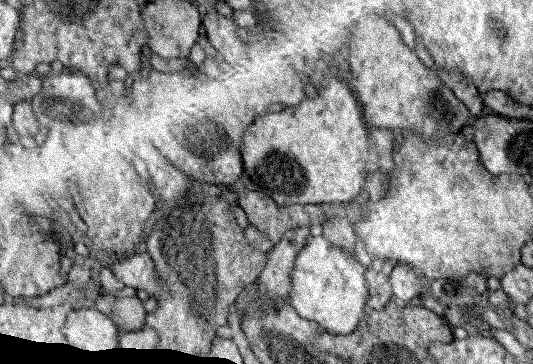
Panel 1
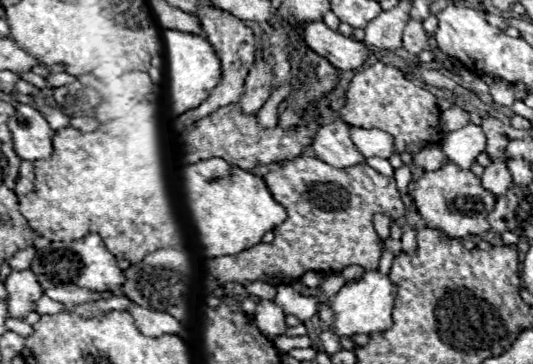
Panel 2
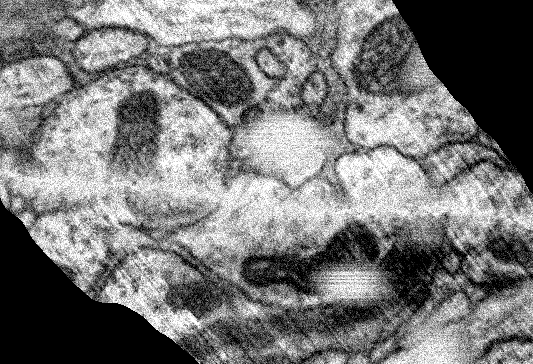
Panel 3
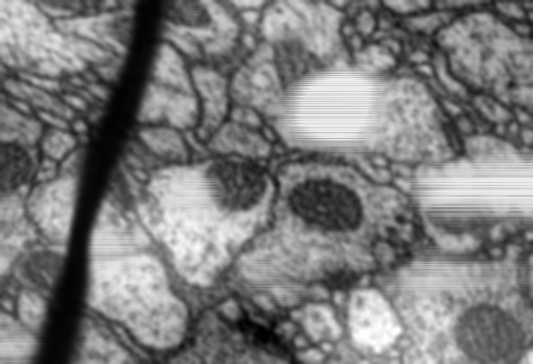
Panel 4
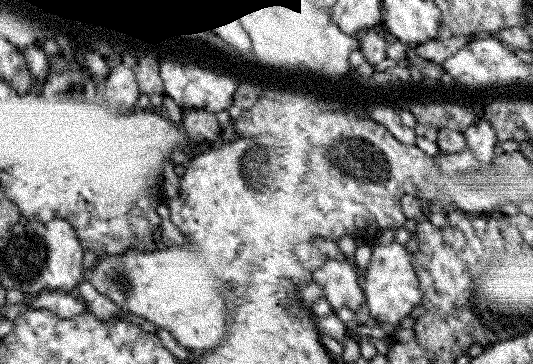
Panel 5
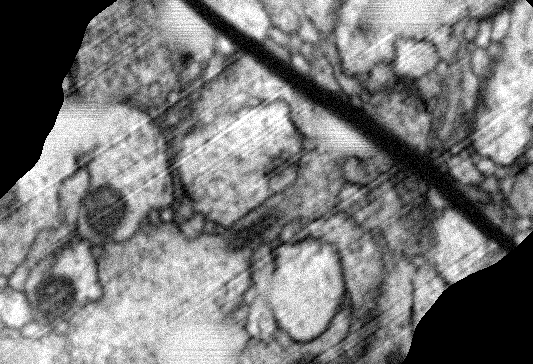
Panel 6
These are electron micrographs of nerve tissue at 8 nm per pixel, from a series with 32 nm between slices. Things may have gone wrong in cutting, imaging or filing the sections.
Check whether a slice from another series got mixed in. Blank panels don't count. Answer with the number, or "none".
3

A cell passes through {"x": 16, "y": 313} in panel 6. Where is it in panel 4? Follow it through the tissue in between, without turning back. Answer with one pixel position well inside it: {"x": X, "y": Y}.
{"x": 36, "y": 316}

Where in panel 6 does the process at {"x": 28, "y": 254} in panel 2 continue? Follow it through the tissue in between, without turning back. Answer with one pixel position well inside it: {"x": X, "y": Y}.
{"x": 32, "y": 329}

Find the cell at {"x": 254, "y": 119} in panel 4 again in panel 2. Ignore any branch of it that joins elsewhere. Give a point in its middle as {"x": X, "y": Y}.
{"x": 260, "y": 80}

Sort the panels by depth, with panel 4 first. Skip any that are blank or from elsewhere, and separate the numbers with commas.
4, 5, 1, 6, 2

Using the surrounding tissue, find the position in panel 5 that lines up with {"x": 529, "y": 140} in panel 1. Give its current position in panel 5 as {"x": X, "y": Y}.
{"x": 28, "y": 266}

